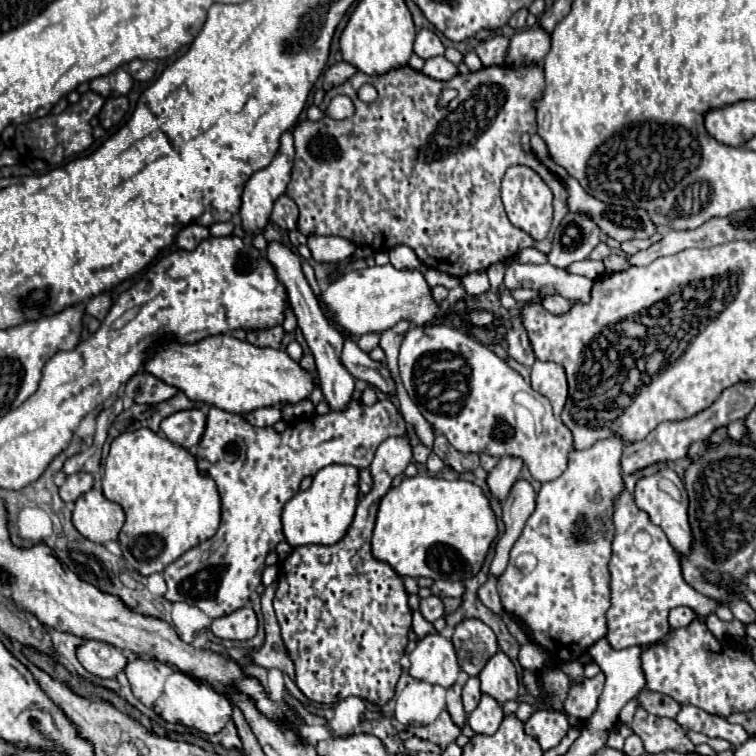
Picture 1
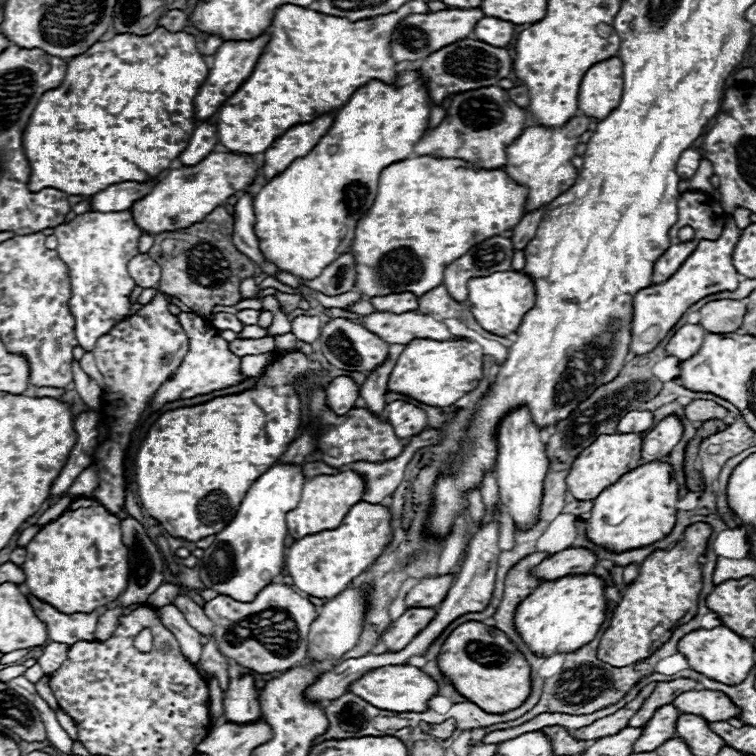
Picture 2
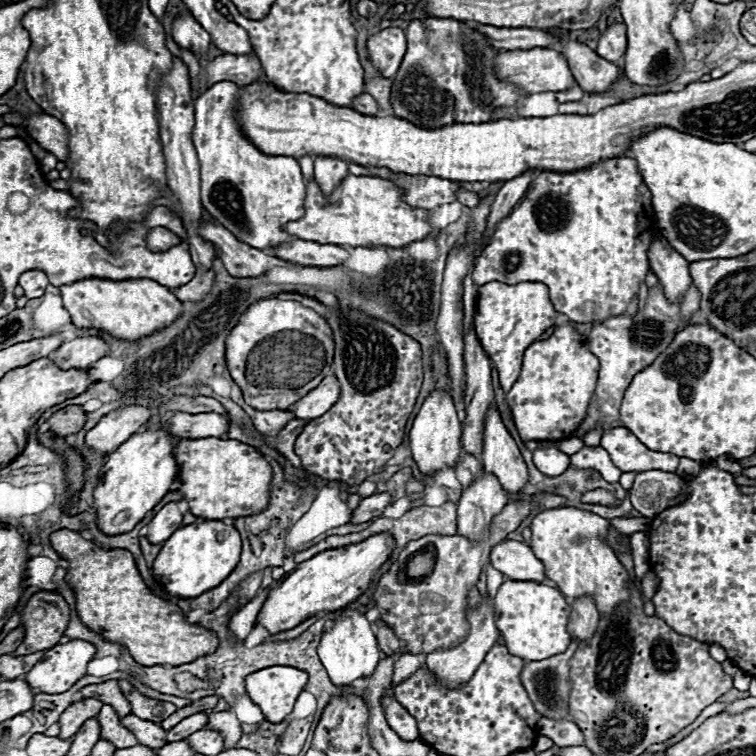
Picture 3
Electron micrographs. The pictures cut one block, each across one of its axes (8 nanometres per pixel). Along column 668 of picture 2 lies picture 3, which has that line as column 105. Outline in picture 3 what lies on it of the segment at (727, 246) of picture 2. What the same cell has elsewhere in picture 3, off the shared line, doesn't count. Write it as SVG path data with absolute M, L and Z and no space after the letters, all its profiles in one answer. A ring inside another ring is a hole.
M84 278L76 280L68 286L60 286L60 294L64 298L64 308L70 312L72 322L80 328L100 328L110 336L118 336L124 340L144 338L144 334L152 334L174 322L182 314L182 302L162 284L148 278L128 278L128 280L108 280L108 278Z

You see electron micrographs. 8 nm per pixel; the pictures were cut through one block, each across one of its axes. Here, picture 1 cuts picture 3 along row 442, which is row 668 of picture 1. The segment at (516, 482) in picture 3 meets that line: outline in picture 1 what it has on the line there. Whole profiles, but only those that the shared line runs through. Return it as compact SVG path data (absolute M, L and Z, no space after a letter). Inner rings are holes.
M498 650L482 668L480 672L482 692L496 698L500 704L506 700L516 700L518 696L518 672L512 664L512 660Z

